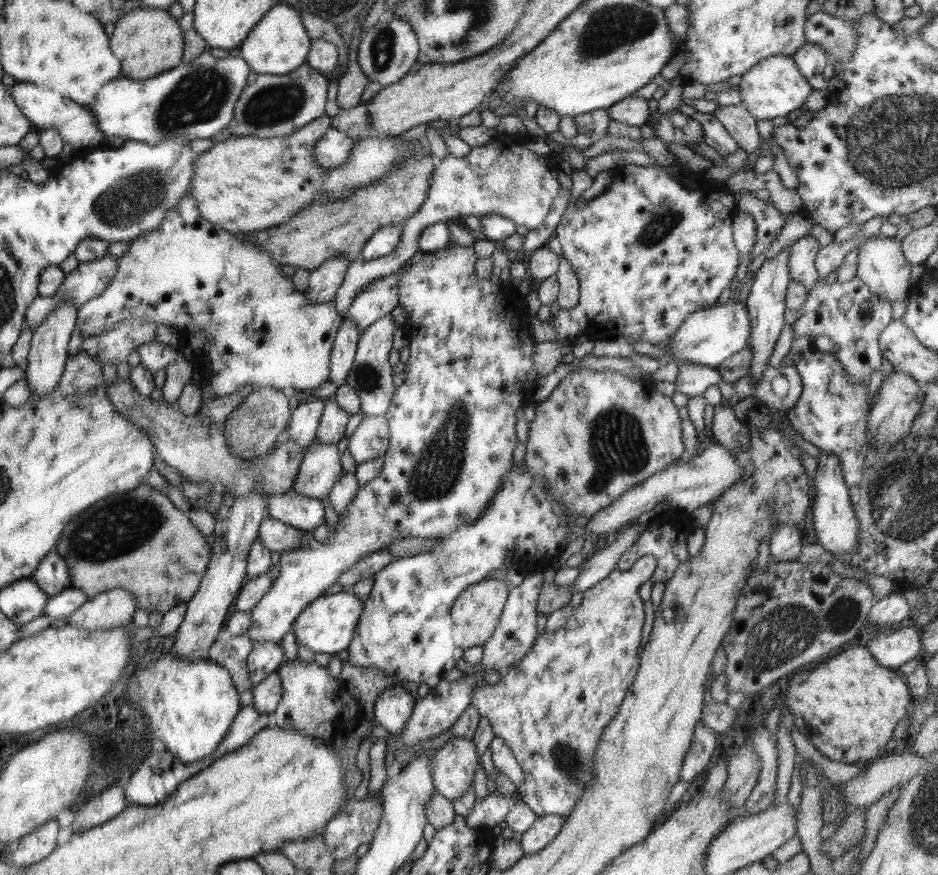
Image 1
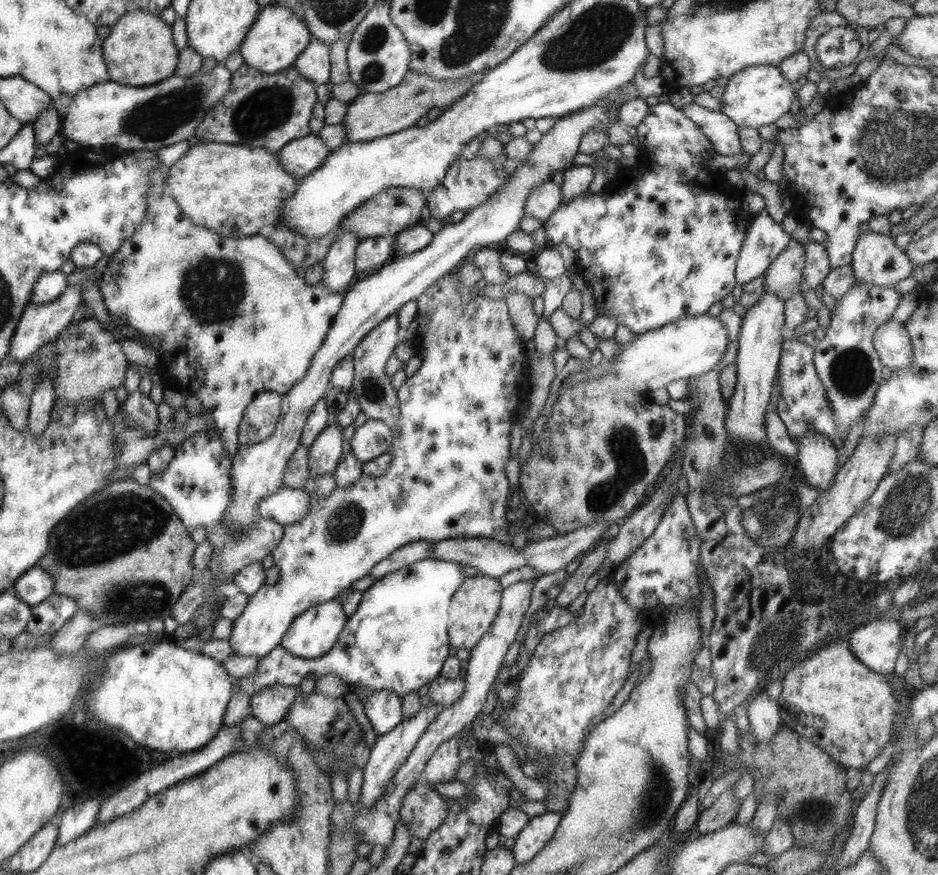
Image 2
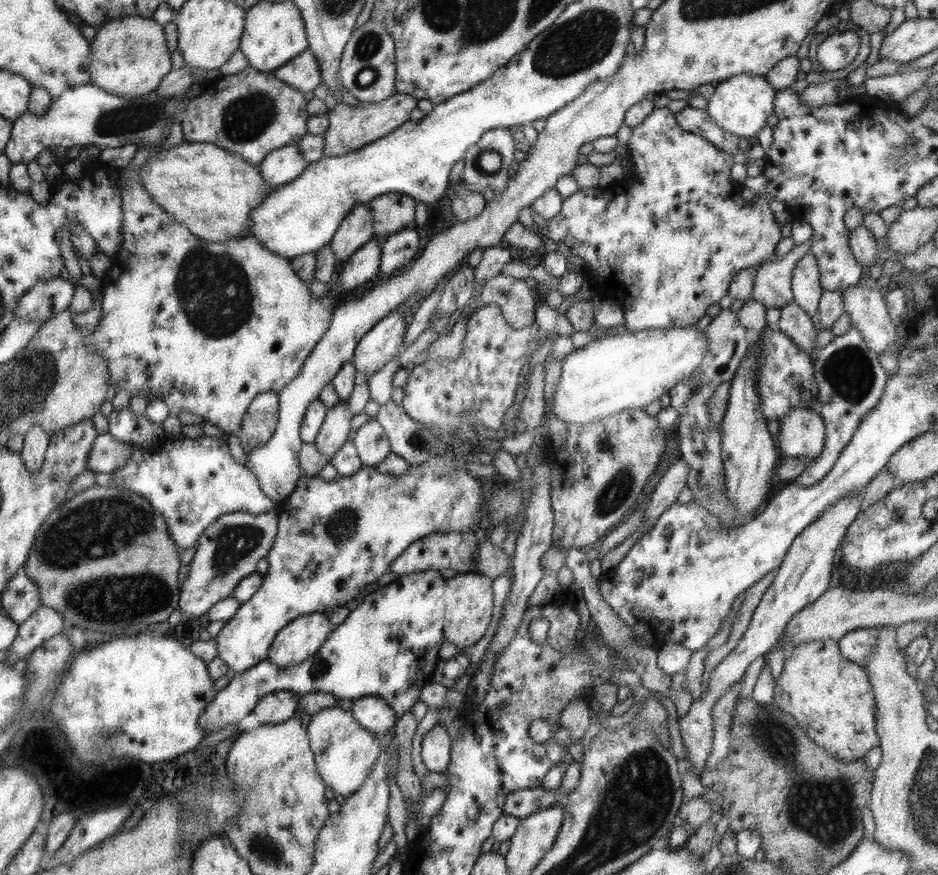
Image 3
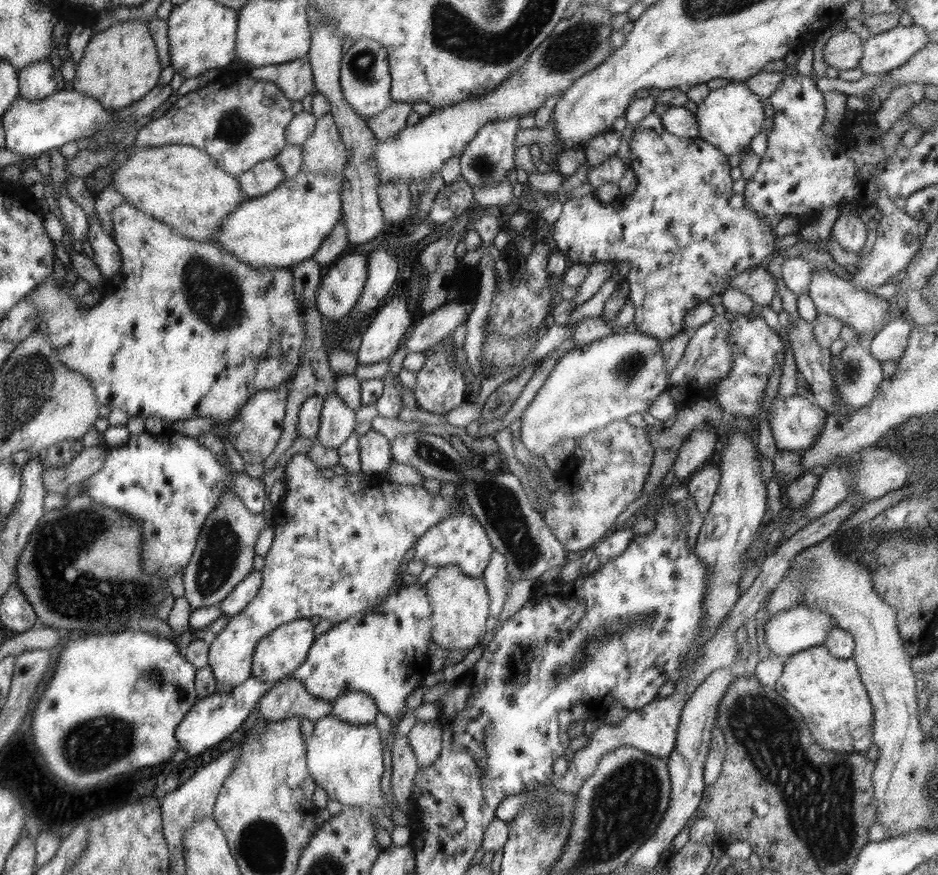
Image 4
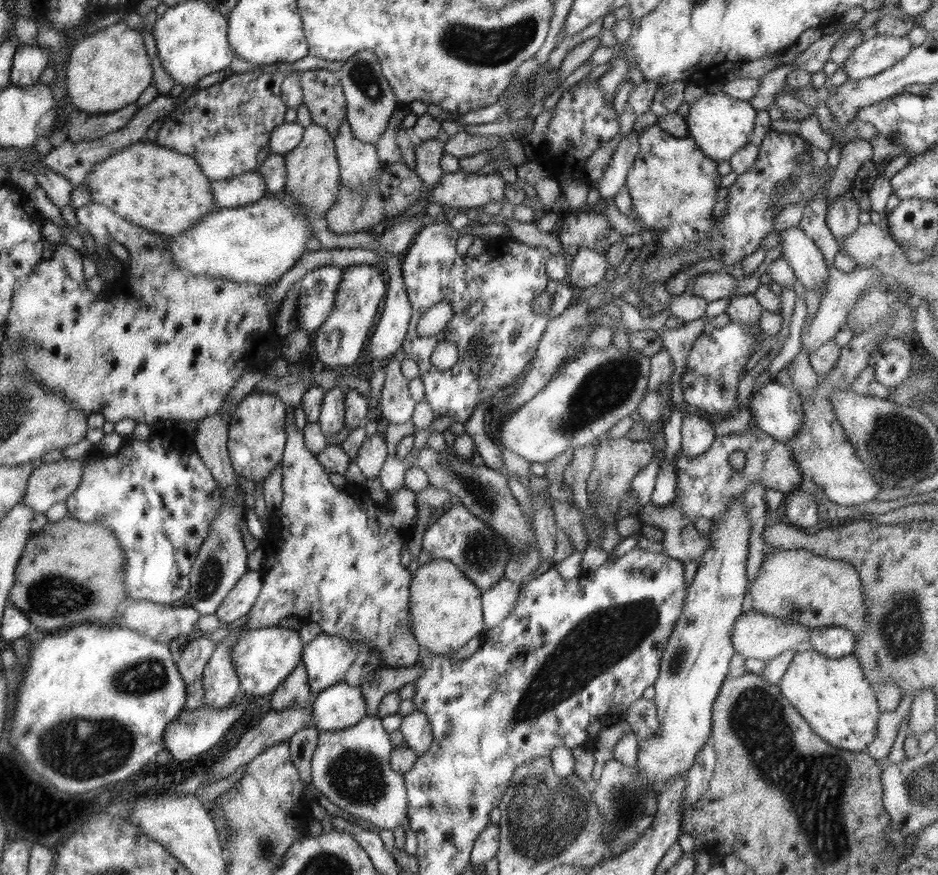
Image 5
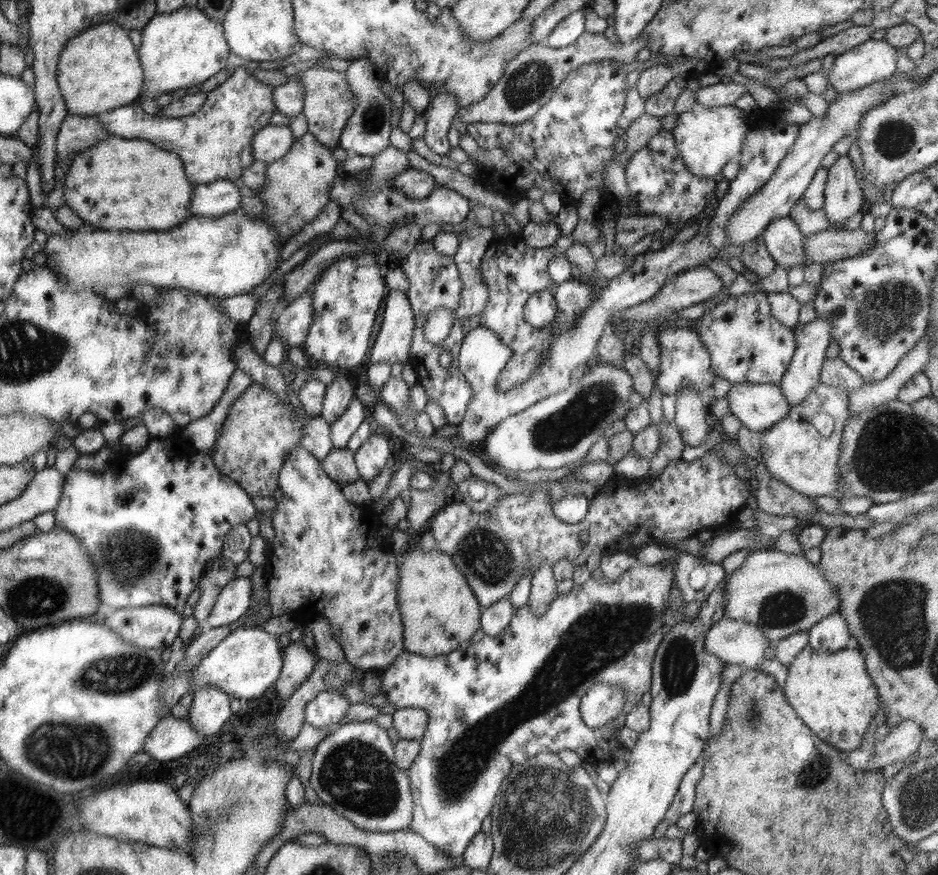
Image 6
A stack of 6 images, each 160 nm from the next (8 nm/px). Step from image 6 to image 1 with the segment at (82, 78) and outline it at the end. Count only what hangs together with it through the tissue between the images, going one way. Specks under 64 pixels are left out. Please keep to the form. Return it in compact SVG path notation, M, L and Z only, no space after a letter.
M135 8L115 24L111 46L113 52L123 62L122 77L132 80L146 80L162 72L173 70L185 58L185 34L180 22L168 10Z

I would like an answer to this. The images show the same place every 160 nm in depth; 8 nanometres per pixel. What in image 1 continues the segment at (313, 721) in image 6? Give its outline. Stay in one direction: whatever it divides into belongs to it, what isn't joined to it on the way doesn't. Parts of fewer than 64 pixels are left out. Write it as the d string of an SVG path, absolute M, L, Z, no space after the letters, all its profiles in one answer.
M394 684L378 695L373 706L373 718L391 734L399 735L412 714L415 702L413 694L402 684Z

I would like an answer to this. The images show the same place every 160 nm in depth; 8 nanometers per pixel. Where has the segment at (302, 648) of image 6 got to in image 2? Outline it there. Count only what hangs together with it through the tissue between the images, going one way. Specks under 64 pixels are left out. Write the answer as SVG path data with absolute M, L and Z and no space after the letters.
M273 684L251 696L250 706L254 718L268 727L278 724L285 718L299 695L296 687Z

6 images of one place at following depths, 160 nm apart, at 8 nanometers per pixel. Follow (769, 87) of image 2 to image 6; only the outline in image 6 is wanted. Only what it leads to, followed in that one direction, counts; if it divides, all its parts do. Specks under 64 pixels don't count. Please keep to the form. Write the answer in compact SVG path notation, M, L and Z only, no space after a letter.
M694 104L690 110L678 115L677 124L671 133L679 156L688 172L698 178L712 178L724 169L728 162L739 158L740 151L749 129L750 114L733 105L704 107Z

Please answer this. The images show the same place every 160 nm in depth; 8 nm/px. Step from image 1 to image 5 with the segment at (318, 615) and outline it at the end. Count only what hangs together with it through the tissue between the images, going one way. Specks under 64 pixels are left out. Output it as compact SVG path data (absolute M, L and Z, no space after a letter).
M278 626L247 630L244 633L234 644L231 653L237 675L240 676L241 695L271 694L302 660L304 645L300 641L300 635L297 629Z

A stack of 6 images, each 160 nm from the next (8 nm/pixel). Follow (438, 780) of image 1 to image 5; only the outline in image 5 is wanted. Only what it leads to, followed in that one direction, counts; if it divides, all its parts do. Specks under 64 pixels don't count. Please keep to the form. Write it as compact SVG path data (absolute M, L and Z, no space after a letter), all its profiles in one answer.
M414 710L403 716L399 729L402 732L404 742L418 756L424 754L424 751L427 751L427 748L432 744L434 735L431 724L423 712Z

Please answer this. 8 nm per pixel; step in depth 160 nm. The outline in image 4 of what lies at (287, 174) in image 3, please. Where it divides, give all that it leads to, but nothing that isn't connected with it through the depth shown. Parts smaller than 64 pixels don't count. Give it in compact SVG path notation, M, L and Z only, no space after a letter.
M276 158L266 160L250 171L240 176L241 191L245 193L246 200L264 196L274 190L283 180L283 172Z

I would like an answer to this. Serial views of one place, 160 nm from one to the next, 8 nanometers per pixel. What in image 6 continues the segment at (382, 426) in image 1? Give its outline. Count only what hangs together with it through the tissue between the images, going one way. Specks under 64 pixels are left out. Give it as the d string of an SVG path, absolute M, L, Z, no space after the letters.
M373 434L354 453L355 463L361 478L370 482L374 480L384 466L391 463L390 446L383 435Z

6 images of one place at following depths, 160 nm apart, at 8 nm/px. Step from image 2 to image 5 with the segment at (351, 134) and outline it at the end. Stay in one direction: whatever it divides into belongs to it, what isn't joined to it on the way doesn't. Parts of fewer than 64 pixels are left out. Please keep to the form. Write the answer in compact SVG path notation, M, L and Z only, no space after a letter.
M310 124L303 132L300 144L284 155L286 165L283 193L314 214L324 214L335 202L341 185L339 163L333 137L320 124Z

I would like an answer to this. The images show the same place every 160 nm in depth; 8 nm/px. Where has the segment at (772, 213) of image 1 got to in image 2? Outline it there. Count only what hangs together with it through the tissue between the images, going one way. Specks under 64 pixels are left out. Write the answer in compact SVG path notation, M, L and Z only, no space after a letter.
M765 208L754 213L736 263L737 289L763 276L792 239L792 235L776 223Z

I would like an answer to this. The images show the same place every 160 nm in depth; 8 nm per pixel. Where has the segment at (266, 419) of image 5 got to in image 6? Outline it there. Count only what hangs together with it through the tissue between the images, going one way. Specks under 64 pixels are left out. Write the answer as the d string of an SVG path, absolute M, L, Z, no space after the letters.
M252 384L230 406L209 455L224 476L236 480L250 496L272 497L286 457L304 434L304 421L266 385Z

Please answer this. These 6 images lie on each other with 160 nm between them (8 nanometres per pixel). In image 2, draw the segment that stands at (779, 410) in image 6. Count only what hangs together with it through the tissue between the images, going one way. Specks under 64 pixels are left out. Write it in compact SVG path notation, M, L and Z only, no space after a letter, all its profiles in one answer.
M811 430L795 440L796 460L808 485L814 486L819 495L824 495L838 472L835 444L829 436Z

